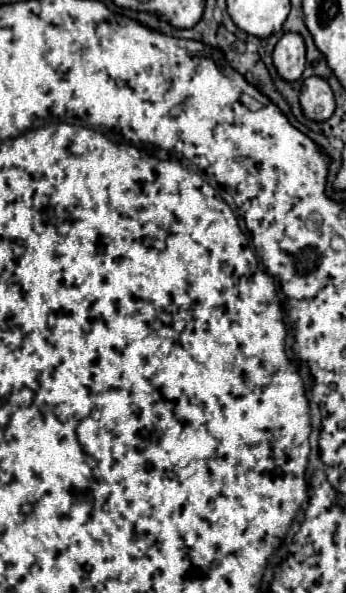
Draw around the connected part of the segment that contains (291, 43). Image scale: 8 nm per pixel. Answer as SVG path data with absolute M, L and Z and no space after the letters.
M285 32L273 50L273 64L279 78L283 78L285 82L299 80L305 68L303 38L299 38L299 34Z

